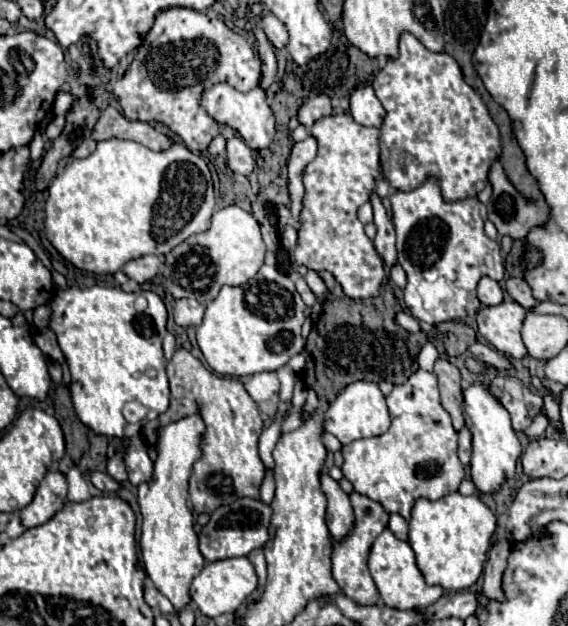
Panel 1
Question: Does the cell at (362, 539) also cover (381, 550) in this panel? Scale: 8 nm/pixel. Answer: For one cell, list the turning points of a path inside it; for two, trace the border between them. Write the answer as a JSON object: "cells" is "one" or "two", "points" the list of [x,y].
{"cells":"two","points":[[381,603],[380,593],[376,588],[376,584],[374,584],[374,579],[368,568],[368,558],[372,544],[388,527]]}

